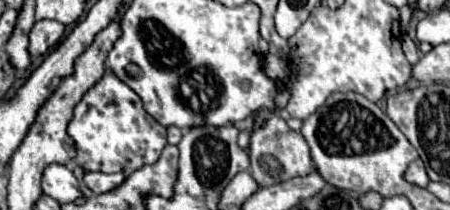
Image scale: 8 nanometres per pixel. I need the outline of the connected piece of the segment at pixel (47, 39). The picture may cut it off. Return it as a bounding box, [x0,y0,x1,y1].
[28,20,66,56]

